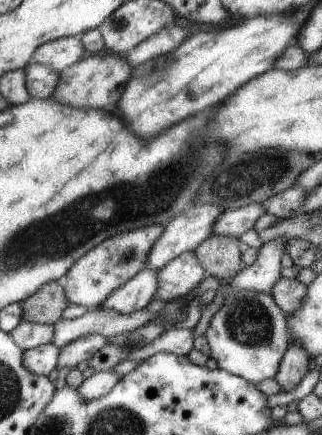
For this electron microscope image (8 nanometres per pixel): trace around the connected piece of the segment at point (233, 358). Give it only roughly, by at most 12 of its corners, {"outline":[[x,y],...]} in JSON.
{"outline":[[227,289],[204,334],[219,369],[274,378],[290,346],[270,294]]}

